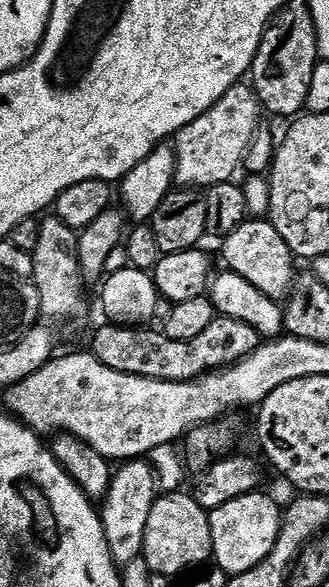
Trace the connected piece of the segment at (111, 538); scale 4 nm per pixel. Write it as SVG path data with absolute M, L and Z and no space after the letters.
M121 465L114 470L109 491L99 507L103 533L107 537L107 549L111 551L114 563L121 569L131 561L142 558L147 517L151 517L153 503L159 497L153 468L148 465L137 466L141 465Z

